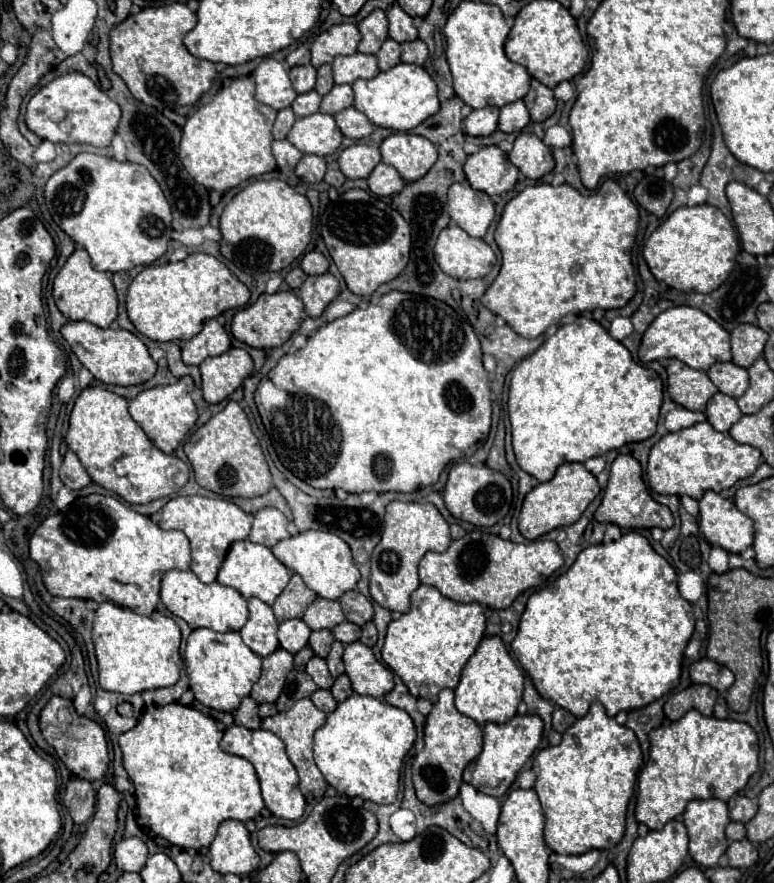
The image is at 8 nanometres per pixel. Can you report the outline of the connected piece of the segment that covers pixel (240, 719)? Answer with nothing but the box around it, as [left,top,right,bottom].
[234,697,260,729]

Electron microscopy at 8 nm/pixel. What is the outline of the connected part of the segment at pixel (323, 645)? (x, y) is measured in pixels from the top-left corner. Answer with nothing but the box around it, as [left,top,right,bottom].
[308,629,334,657]

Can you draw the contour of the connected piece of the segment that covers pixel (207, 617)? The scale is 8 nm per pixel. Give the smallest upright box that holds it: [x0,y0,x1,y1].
[160,571,248,631]

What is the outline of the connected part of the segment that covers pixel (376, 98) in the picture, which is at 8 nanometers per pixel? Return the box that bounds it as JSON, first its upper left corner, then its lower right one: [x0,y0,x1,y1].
[352,63,440,131]

